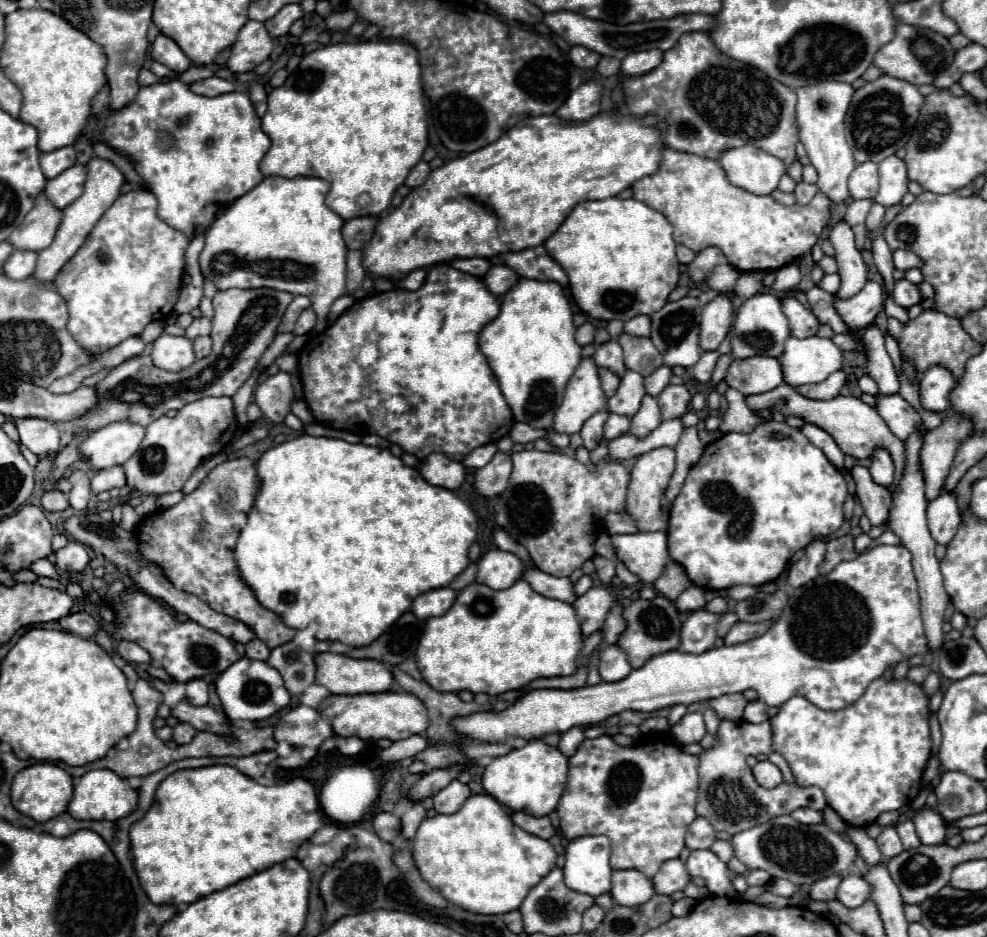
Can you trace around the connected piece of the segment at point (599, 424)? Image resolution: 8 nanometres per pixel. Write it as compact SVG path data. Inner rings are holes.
M599 411L593 417L589 417L583 427L581 427L581 437L583 437L583 445L587 449L593 449L595 445L599 445L603 441L603 425L607 421L609 413L607 411Z

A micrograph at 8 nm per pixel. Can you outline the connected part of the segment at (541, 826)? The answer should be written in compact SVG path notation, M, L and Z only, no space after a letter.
M523 811L513 813L511 817L521 829L525 829L525 831L529 831L541 839L551 839L553 835L557 835L557 829L551 825L549 817L533 817L533 815L523 813Z

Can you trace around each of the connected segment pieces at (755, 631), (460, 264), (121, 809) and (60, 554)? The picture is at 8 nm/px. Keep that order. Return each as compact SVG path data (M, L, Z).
M737 621L737 623L729 629L729 633L725 635L725 645L737 645L737 643L745 643L745 641L749 641L749 639L761 637L769 627L771 627L771 621L765 621L763 625Z
M481 257L453 259L453 261L449 261L449 265L455 267L455 269L459 269L459 271L463 271L463 273L471 273L475 277L483 277L489 271L489 267L491 267L491 263L487 259L481 259Z
M95 769L95 771L85 773L81 779L77 779L73 799L69 803L69 813L75 819L115 821L115 819L121 819L121 817L127 817L129 813L133 813L137 807L137 799L139 799L139 795L135 789L131 789L127 779L121 779L117 773L113 773L109 769Z
M71 541L67 547L59 549L57 553L57 569L59 571L83 571L91 557L89 557L89 551L83 543L77 543L77 541Z

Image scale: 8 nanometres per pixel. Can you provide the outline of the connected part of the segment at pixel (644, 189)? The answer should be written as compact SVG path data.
M673 149L663 151L657 173L633 185L633 197L667 217L677 243L695 253L715 245L739 271L773 271L801 259L831 219L831 201L823 193L817 193L807 205L787 207L771 195L755 195L731 185L719 161Z

